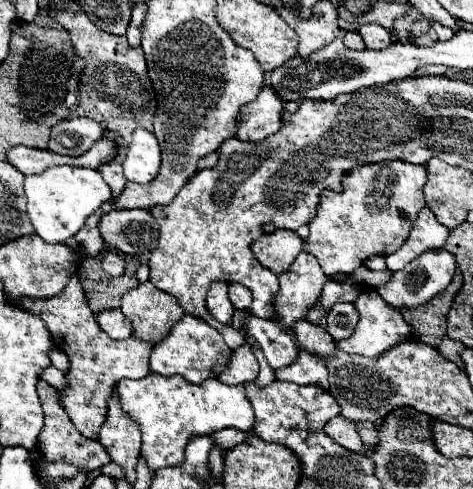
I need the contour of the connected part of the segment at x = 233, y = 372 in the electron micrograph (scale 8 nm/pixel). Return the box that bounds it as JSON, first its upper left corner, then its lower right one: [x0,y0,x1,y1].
[218,343,258,385]

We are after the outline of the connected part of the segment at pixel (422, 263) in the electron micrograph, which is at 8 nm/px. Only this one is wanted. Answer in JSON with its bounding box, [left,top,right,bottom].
[376,249,456,309]

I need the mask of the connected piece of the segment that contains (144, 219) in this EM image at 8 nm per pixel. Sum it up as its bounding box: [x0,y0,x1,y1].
[100,209,160,255]

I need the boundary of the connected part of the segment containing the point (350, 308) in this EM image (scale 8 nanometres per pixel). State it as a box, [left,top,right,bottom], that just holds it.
[328,303,358,341]

